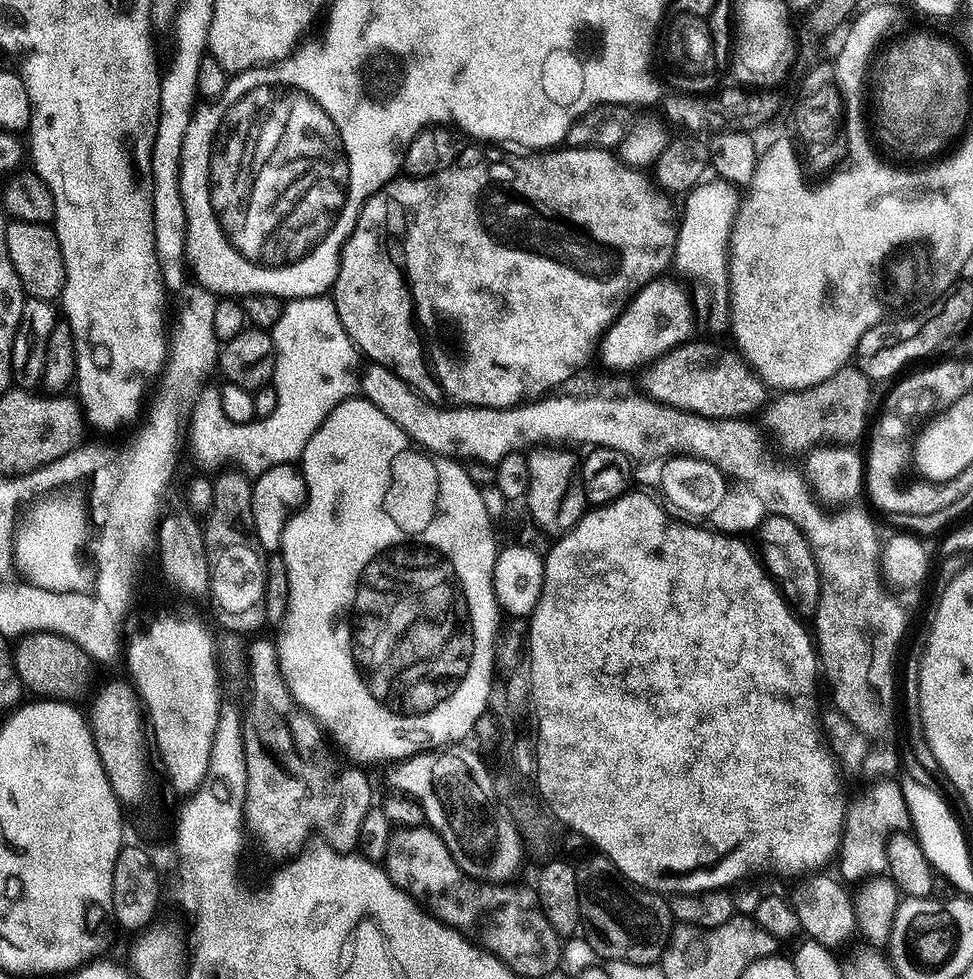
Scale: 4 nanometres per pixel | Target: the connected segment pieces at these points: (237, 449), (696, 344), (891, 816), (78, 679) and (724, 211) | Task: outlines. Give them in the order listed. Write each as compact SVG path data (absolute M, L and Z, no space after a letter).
M327 295L289 299L275 331L284 339L284 348L282 344L282 362L277 363L274 377L278 394L274 414L249 424L230 422L222 411L219 387L202 389L192 408L192 421L186 424L186 440L192 443L192 456L202 467L220 470L231 466L255 478L270 466L299 461L306 442L324 419L343 400L353 399L360 392L361 353L346 334L338 310Z
M693 338L680 345L679 348L672 348L666 355L657 357L643 369L640 376L640 384L643 395L650 400L656 400L659 404L669 404L675 408L681 408L687 412L697 412L700 416L711 416L714 420L725 418L746 418L752 410L759 411L766 402L766 385L757 376L743 359L735 351L727 352L708 340Z
M892 778L873 779L869 788L847 805L844 813L844 833L840 839L839 875L845 881L858 882L870 876L879 876L887 869L885 842L894 832L911 829L910 814L899 783Z
M29 632L28 635L19 637L18 643L14 648L14 663L16 673L21 685L28 688L40 698L51 698L54 700L68 700L76 698L72 696L84 696L88 692L88 671L94 668L94 661L77 646L74 641L67 640L64 636L59 636L53 632Z
M705 179L683 197L684 208L682 204L682 215L676 230L674 268L690 276L697 276L712 288L712 312L720 318L728 314L728 238L741 199L737 185L730 181Z

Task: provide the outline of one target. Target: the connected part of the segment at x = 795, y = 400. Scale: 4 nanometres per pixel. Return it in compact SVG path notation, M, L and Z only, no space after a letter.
M855 366L839 368L826 382L818 382L796 392L781 391L777 400L769 399L763 409L763 431L776 439L784 452L807 454L821 446L852 446L869 427L868 403L872 400L873 381Z

